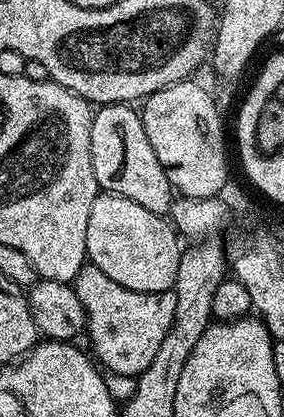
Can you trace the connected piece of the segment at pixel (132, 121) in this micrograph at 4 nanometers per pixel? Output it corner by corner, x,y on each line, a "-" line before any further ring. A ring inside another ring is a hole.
104,104
92,115
89,150
93,158
93,174
102,191
114,192
117,196
129,198
129,202
137,202
137,206
145,206
145,210
166,217
177,196
161,162
157,162
157,154
153,154
153,146
149,146
149,138
145,134
142,115
136,109
134,112
131,108
134,107
127,104

